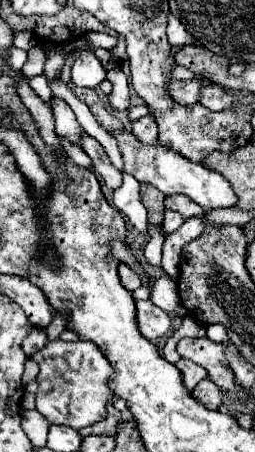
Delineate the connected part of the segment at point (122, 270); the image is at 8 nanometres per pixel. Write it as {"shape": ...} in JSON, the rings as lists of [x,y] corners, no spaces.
{"shape":[[[119,265],[119,279],[127,291],[135,291],[137,287],[141,287],[139,277],[135,277],[135,273],[131,273],[131,269],[127,269],[125,265]]]}

